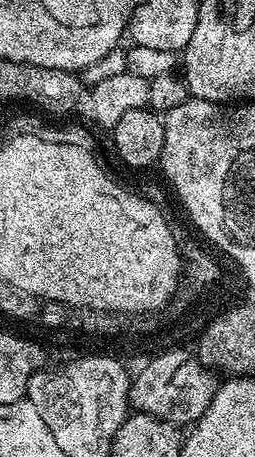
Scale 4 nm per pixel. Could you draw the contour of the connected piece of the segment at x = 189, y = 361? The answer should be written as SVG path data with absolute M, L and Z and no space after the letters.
M171 348L155 353L149 359L151 362L138 375L136 373L133 375L130 383L130 404L135 411L151 414L165 422L172 422L179 428L186 428L197 422L200 416L204 416L204 412L212 404L214 391L218 389L220 382L219 379L214 379L217 378L215 371L204 365L191 351L189 354L182 349Z

